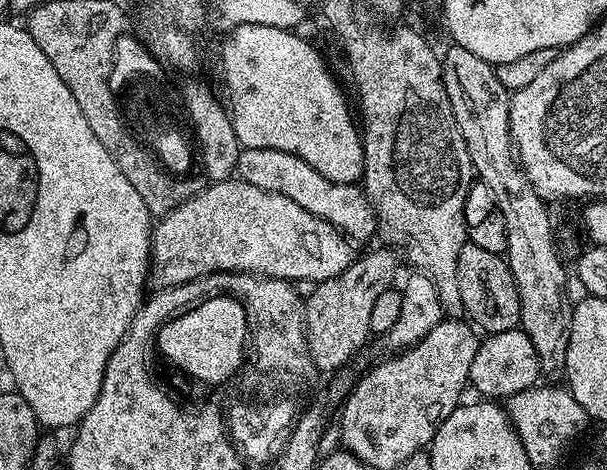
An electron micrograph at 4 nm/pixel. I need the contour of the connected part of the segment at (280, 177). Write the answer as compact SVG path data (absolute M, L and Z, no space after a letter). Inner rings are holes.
M244 149L237 162L236 174L244 183L259 185L259 189L291 197L295 205L303 205L307 213L335 225L350 240L369 239L373 234L378 234L377 213L364 190L357 183L327 181L327 177L323 177L323 173L316 169L311 169L311 165L303 161L303 157L295 157L279 149Z

